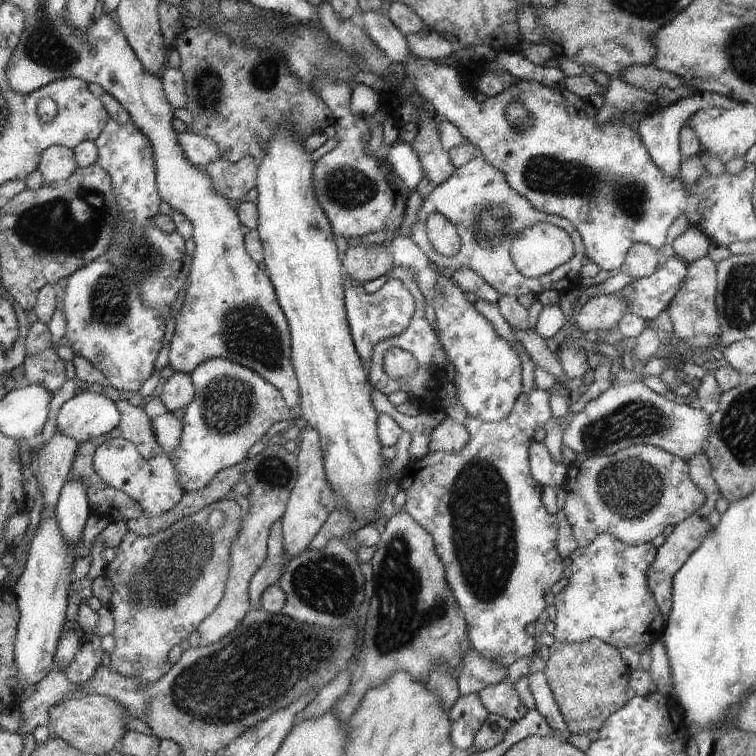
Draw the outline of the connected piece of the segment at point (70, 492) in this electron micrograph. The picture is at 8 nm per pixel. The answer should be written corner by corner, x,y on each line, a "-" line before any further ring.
70,475
60,492
58,504
54,509
62,536
76,546
82,540
82,530
86,520
92,515
86,493
86,482
74,480

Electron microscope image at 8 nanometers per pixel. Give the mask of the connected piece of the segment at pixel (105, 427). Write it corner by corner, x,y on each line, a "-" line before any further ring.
100,389
95,392
78,392
76,396
70,398
68,402
62,404
58,416
56,416
56,432
62,432
76,440
78,444
98,438
112,432
120,424
121,411
114,401
103,396

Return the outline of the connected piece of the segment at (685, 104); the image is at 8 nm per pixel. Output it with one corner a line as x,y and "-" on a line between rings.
698,92
694,96
680,99
667,107
660,108
658,112
646,115
646,118
642,118
640,124
638,124
638,134
640,135
640,140
642,140
644,146
648,149
652,162
664,172
664,176
668,176
668,178
680,178
680,164
684,157
680,152
679,132
685,125
686,120
700,109
718,107
722,108
722,110
732,110
738,104
740,104
738,100
732,100
732,98
716,92

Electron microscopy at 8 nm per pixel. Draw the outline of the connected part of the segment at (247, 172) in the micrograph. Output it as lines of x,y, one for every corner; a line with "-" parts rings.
244,157
238,162
220,159
201,166
200,170
210,176
218,194
236,204
256,186
258,163
250,157

